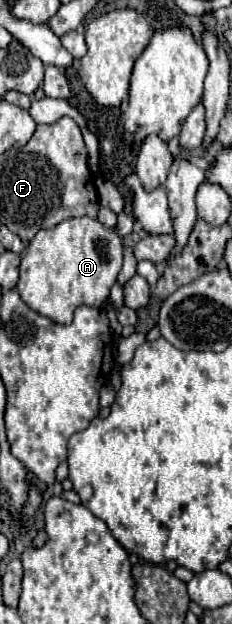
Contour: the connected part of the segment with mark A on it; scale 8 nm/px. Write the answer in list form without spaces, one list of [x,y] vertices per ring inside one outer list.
[[[89,216],[69,218],[57,224],[55,228],[39,230],[35,238],[29,242],[27,252],[21,256],[21,278],[17,284],[17,292],[21,294],[23,302],[31,310],[51,318],[53,322],[71,324],[73,312],[77,306],[81,304],[101,306],[105,302],[111,286],[117,280],[121,264],[123,264],[123,242],[113,228],[107,228],[99,220],[89,218]]]

